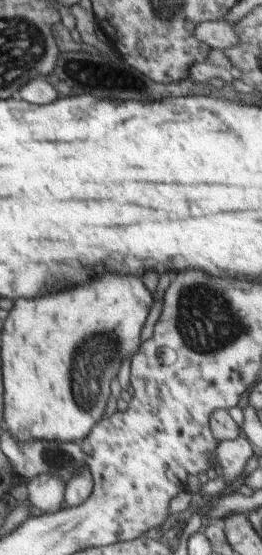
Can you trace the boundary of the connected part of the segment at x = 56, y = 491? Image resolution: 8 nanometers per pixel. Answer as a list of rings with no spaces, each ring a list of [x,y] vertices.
[[[41,474],[29,485],[29,500],[32,505],[54,514],[63,510],[64,491],[66,483],[61,476]]]

